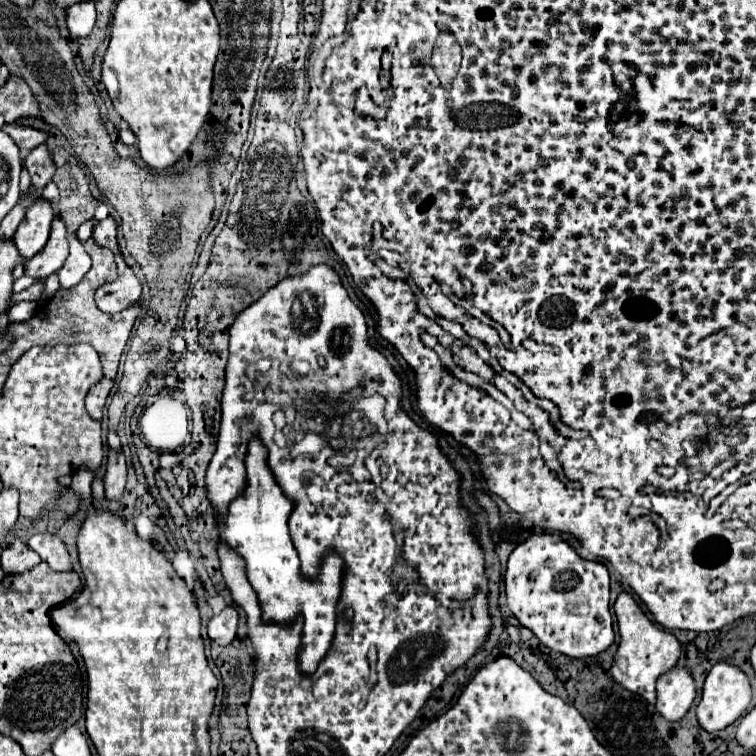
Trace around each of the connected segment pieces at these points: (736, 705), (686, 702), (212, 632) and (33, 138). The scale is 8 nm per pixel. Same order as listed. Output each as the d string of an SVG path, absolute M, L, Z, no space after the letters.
M717 661L711 667L711 671L707 673L701 703L697 705L699 725L709 733L725 729L727 725L731 725L735 719L739 719L745 713L749 703L751 703L751 685L749 685L747 675L739 667L735 667L727 661Z
M675 665L657 679L655 707L665 719L669 721L683 719L693 699L695 699L695 681L685 667Z
M225 607L219 615L209 621L209 637L217 645L231 645L237 635L237 611L233 607Z
M5 125L3 129L5 129L5 133L9 133L13 137L13 141L23 151L35 149L37 145L45 143L45 139L49 137L49 133L39 131L39 129L33 129L33 127L27 127L27 125Z

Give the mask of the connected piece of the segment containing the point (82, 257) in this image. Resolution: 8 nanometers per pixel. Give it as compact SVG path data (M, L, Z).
M75 233L71 235L69 245L71 245L71 253L69 253L65 265L57 271L59 273L59 283L65 289L77 285L83 279L83 275L89 271L89 267L91 267L91 257L83 249L83 245L79 243L79 239L77 239Z

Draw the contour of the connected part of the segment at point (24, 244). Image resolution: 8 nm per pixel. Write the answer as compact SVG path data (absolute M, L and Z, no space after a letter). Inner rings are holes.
M39 199L35 205L31 205L25 213L25 219L19 223L13 241L21 253L23 259L31 259L33 255L37 255L47 239L49 239L49 231L51 231L51 221L53 221L53 209L51 203Z

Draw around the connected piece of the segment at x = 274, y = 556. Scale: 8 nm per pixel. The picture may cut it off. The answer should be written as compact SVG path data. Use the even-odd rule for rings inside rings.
M251 439L247 451L247 489L245 493L231 501L229 515L221 529L223 539L247 561L247 579L259 595L263 617L267 621L291 623L299 613L303 615L303 645L299 651L301 671L313 673L319 661L331 647L335 633L335 605L341 593L341 573L343 563L339 557L331 555L321 567L321 575L315 581L301 577L299 557L291 543L287 519L291 513L291 501L283 495L281 487L275 483L267 467L267 451L257 441Z

